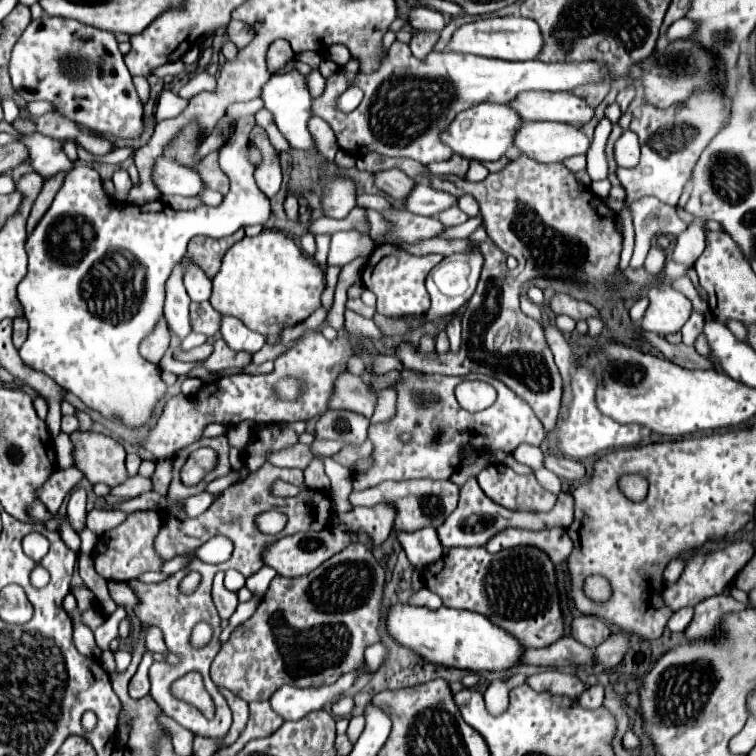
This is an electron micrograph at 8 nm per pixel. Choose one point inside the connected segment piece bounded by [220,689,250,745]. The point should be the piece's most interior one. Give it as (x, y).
(240, 709)

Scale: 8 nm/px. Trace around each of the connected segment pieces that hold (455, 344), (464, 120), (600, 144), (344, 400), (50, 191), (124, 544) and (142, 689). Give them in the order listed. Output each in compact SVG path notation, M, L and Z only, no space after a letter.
M454 315L452 321L446 327L448 333L448 341L450 341L450 351L456 353L460 351L460 315Z
M480 103L472 109L462 111L454 123L446 129L442 135L444 143L454 149L456 155L462 155L466 159L478 159L478 161L498 161L504 157L504 153L514 149L514 137L516 131L522 125L522 117L516 109L512 109L506 103Z
M602 119L594 131L592 145L586 153L588 157L588 175L592 181L602 181L608 179L608 159L606 159L606 141L610 137L612 123L608 119Z
M342 373L336 379L336 389L330 399L332 409L346 409L356 411L364 417L372 417L376 409L376 393L370 391L370 387L352 373Z
M56 173L54 177L46 179L46 183L44 183L44 187L42 187L42 191L40 191L34 207L32 207L32 213L28 217L28 233L36 227L36 223L42 219L42 215L48 211L54 195L60 191L60 187L64 183L64 177L66 177L66 173Z
M136 511L118 527L104 531L98 537L98 543L94 549L96 573L102 575L106 581L130 581L140 577L146 571L162 571L166 561L154 549L154 541L156 541L156 535L160 533L160 527L162 527L162 521L154 511Z
M146 651L146 653L144 653L144 657L142 657L142 663L140 663L138 671L136 671L136 675L134 675L134 677L132 677L132 681L130 681L130 697L132 697L132 699L140 699L140 697L148 695L148 691L150 691L150 683L148 683L148 669L150 669L150 665L152 665L152 663L154 663L152 653L150 653L150 651Z

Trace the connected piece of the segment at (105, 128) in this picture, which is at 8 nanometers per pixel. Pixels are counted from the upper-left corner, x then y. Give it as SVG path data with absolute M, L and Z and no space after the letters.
M44 15L42 19L34 19L16 41L8 71L12 87L26 101L38 101L38 99L52 101L58 113L80 123L82 127L88 127L106 137L114 137L118 141L132 143L144 135L144 107L138 99L132 75L126 69L124 55L118 49L118 41L110 31L84 25L76 19Z

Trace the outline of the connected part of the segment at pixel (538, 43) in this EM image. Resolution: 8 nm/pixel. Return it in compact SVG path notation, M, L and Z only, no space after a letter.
M490 17L490 19L480 19L474 23L462 25L448 49L456 53L472 53L472 55L482 55L482 57L496 57L496 59L506 59L506 61L526 61L526 59L536 59L544 47L544 37L540 33L540 27L536 21L526 19L526 17Z

